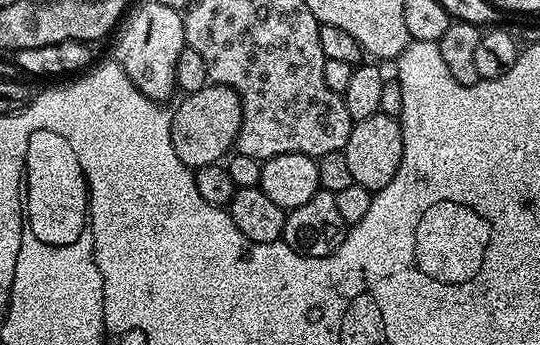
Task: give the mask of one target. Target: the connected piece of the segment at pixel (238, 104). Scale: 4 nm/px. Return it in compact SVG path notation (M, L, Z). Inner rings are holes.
M208 84L200 88L200 92L192 92L181 99L178 107L173 107L170 115L170 131L172 132L172 148L176 148L176 156L185 166L197 168L213 166L221 163L231 153L232 147L238 141L240 124L242 123L242 101L238 93L225 84Z

